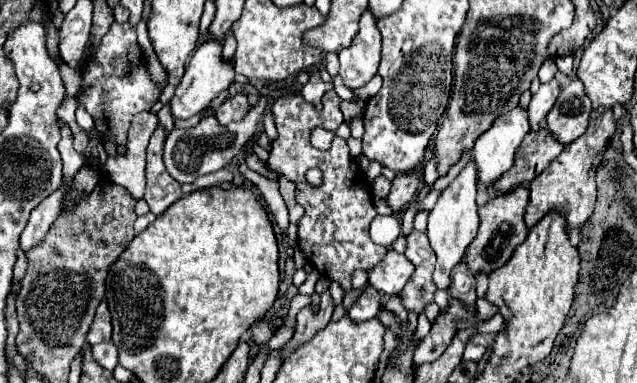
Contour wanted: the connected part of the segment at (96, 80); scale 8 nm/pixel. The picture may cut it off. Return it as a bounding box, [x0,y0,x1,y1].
[77,22,161,144]

